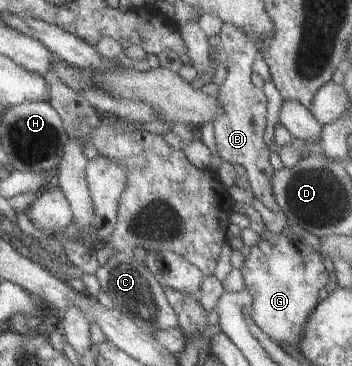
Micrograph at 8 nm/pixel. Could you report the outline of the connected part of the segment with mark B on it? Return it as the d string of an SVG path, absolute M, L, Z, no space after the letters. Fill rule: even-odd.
M230 23L222 24L213 41L216 52L224 61L228 71L224 79L219 81L217 90L218 103L222 105L222 113L212 121L213 137L216 153L221 161L231 164L240 171L248 181L248 191L260 201L266 209L278 214L278 205L272 197L270 177L273 169L268 162L268 148L264 145L264 123L266 123L266 99L260 88L250 84L251 65L257 54L256 35L246 35L246 31L238 29Z

